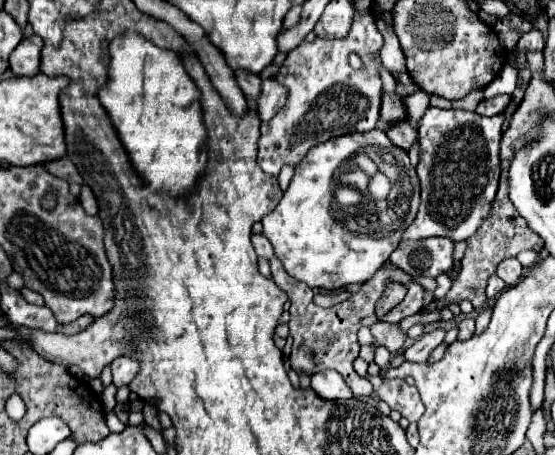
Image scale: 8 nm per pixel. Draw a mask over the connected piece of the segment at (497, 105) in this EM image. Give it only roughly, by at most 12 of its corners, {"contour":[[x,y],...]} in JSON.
{"contour":[[506,94],[486,98],[476,112],[482,116],[496,116],[508,106]]}

